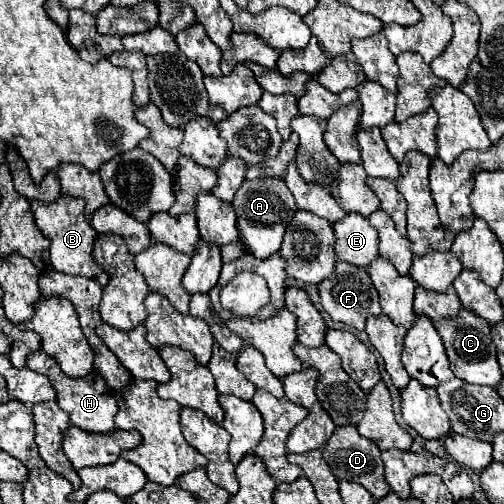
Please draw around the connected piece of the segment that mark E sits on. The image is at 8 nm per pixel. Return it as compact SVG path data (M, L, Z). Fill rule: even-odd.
M347 212L345 218L333 224L335 256L359 268L367 268L379 256L377 230L367 218L357 212Z

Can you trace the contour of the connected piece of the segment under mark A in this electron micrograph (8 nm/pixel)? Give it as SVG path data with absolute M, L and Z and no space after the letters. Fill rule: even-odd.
M257 178L257 180L245 180L241 184L241 188L235 192L233 198L233 210L237 214L237 228L239 228L239 236L243 246L247 248L249 254L253 254L255 258L267 258L271 254L275 254L281 246L283 234L287 224L291 222L293 214L297 212L295 200L289 192L289 188L285 186L283 178Z

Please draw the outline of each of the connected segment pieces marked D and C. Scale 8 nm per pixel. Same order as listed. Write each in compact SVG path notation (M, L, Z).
M339 426L335 434L325 442L323 446L323 458L329 464L331 472L335 474L337 480L347 480L347 482L357 482L365 486L375 500L381 500L383 496L389 494L389 484L383 478L383 462L381 462L381 450L377 444L367 440L357 432L355 426Z
M459 308L457 316L451 316L449 320L437 320L435 328L445 344L451 362L451 372L457 378L479 386L491 386L491 388L499 386L499 382L503 380L503 372L499 370L495 344L491 342L491 326L481 316L465 308Z

